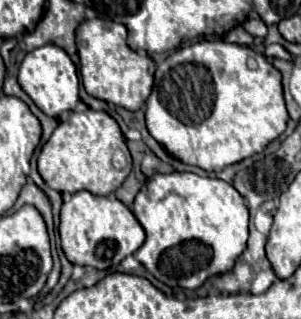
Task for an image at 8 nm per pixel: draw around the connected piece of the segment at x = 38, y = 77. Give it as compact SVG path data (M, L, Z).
M46 44L42 48L36 48L36 50L28 52L26 58L20 64L18 82L20 82L22 90L34 100L34 104L46 116L56 116L58 118L66 112L72 112L76 102L78 102L78 88L80 88L78 72L76 72L76 66L70 60L70 56L60 46Z

